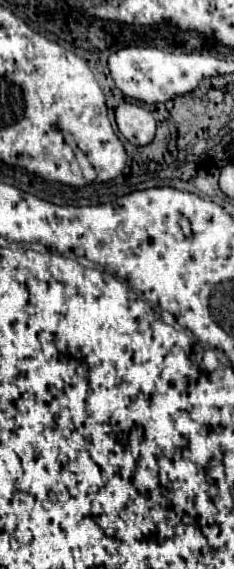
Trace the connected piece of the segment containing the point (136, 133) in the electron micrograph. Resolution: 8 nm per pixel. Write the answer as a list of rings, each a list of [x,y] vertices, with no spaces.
[[[121,103],[115,109],[115,121],[123,137],[133,145],[149,145],[155,137],[155,119],[143,105]]]

